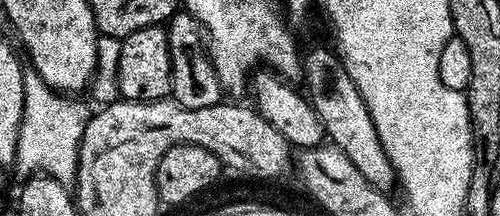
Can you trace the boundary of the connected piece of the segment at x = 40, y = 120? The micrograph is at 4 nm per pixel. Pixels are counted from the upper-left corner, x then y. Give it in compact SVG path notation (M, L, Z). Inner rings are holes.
M28 71L24 74L24 82L26 83L26 99L22 107L22 129L18 131L18 147L20 155L18 158L19 168L32 169L28 171L39 170L41 174L53 177L65 183L71 182L76 175L76 157L48 157L48 149L72 149L79 150L80 140L86 131L86 123L90 116L90 109L72 95L65 95L51 89L40 76L34 71Z

